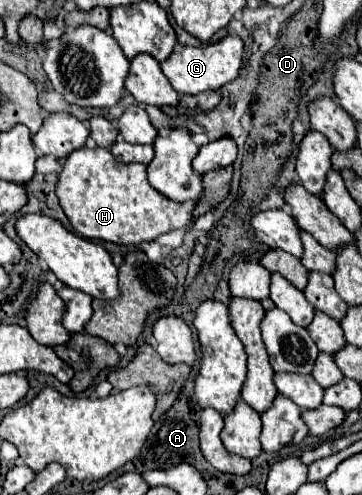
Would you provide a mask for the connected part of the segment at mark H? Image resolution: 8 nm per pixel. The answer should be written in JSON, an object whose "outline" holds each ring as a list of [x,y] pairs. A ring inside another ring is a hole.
{"outline":[[[82,147],[66,157],[58,175],[56,195],[76,233],[86,239],[102,239],[118,245],[140,245],[162,233],[180,229],[192,219],[190,213],[194,209],[194,201],[174,203],[158,195],[150,187],[142,163],[118,163],[108,149],[100,147]]]}

